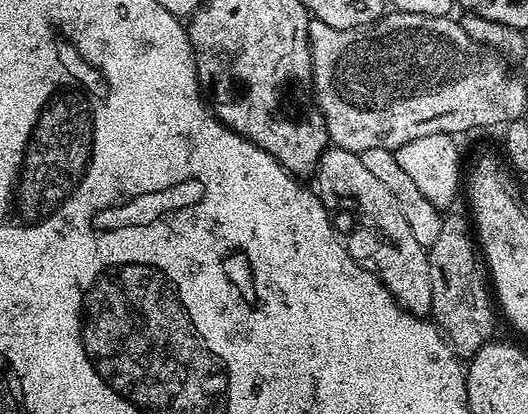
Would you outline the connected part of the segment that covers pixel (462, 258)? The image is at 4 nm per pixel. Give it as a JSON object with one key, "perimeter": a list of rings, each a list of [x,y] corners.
{"perimeter":[[[448,214],[442,221],[440,236],[428,250],[429,272],[432,275],[432,312],[455,353],[462,358],[473,357],[475,352],[491,341],[496,324],[488,272],[471,232],[472,226],[467,217]]]}

